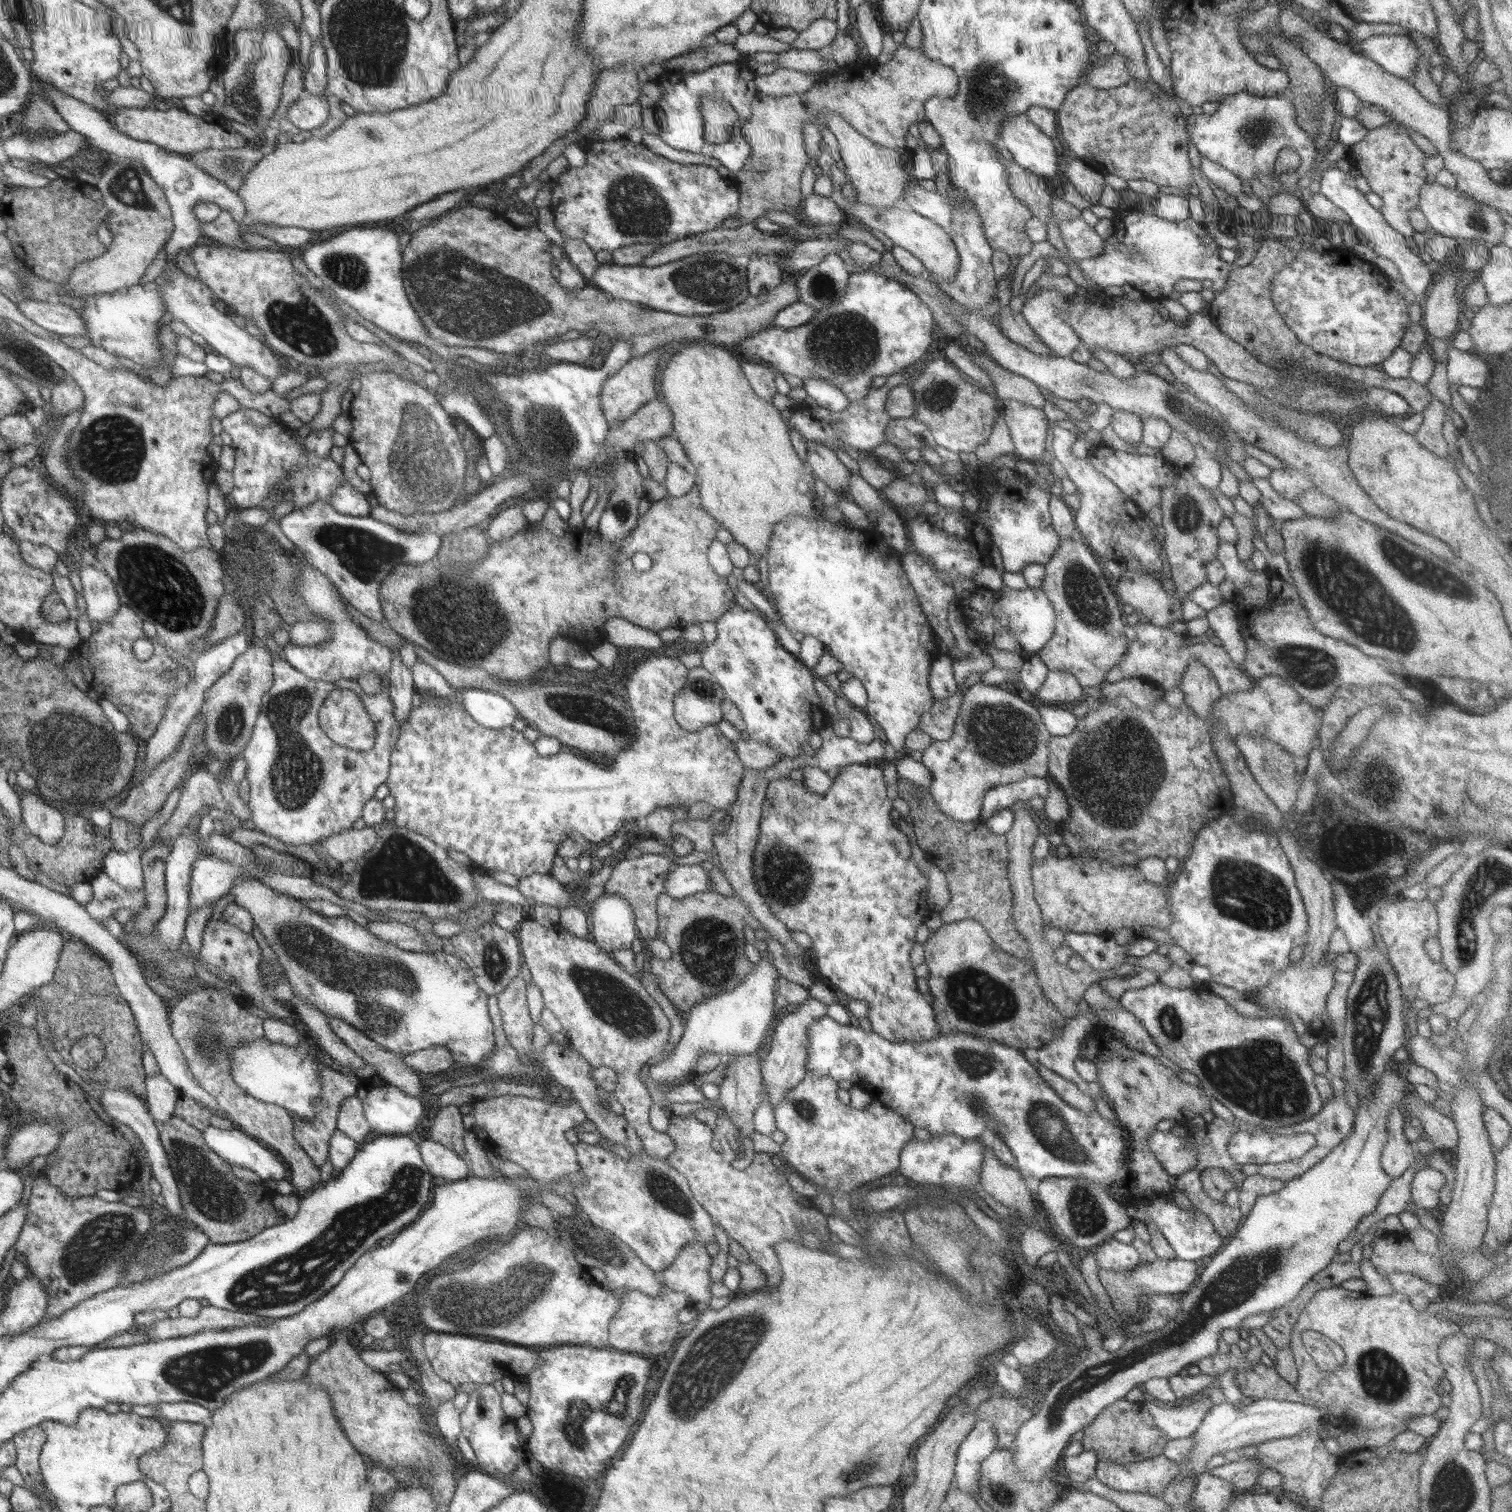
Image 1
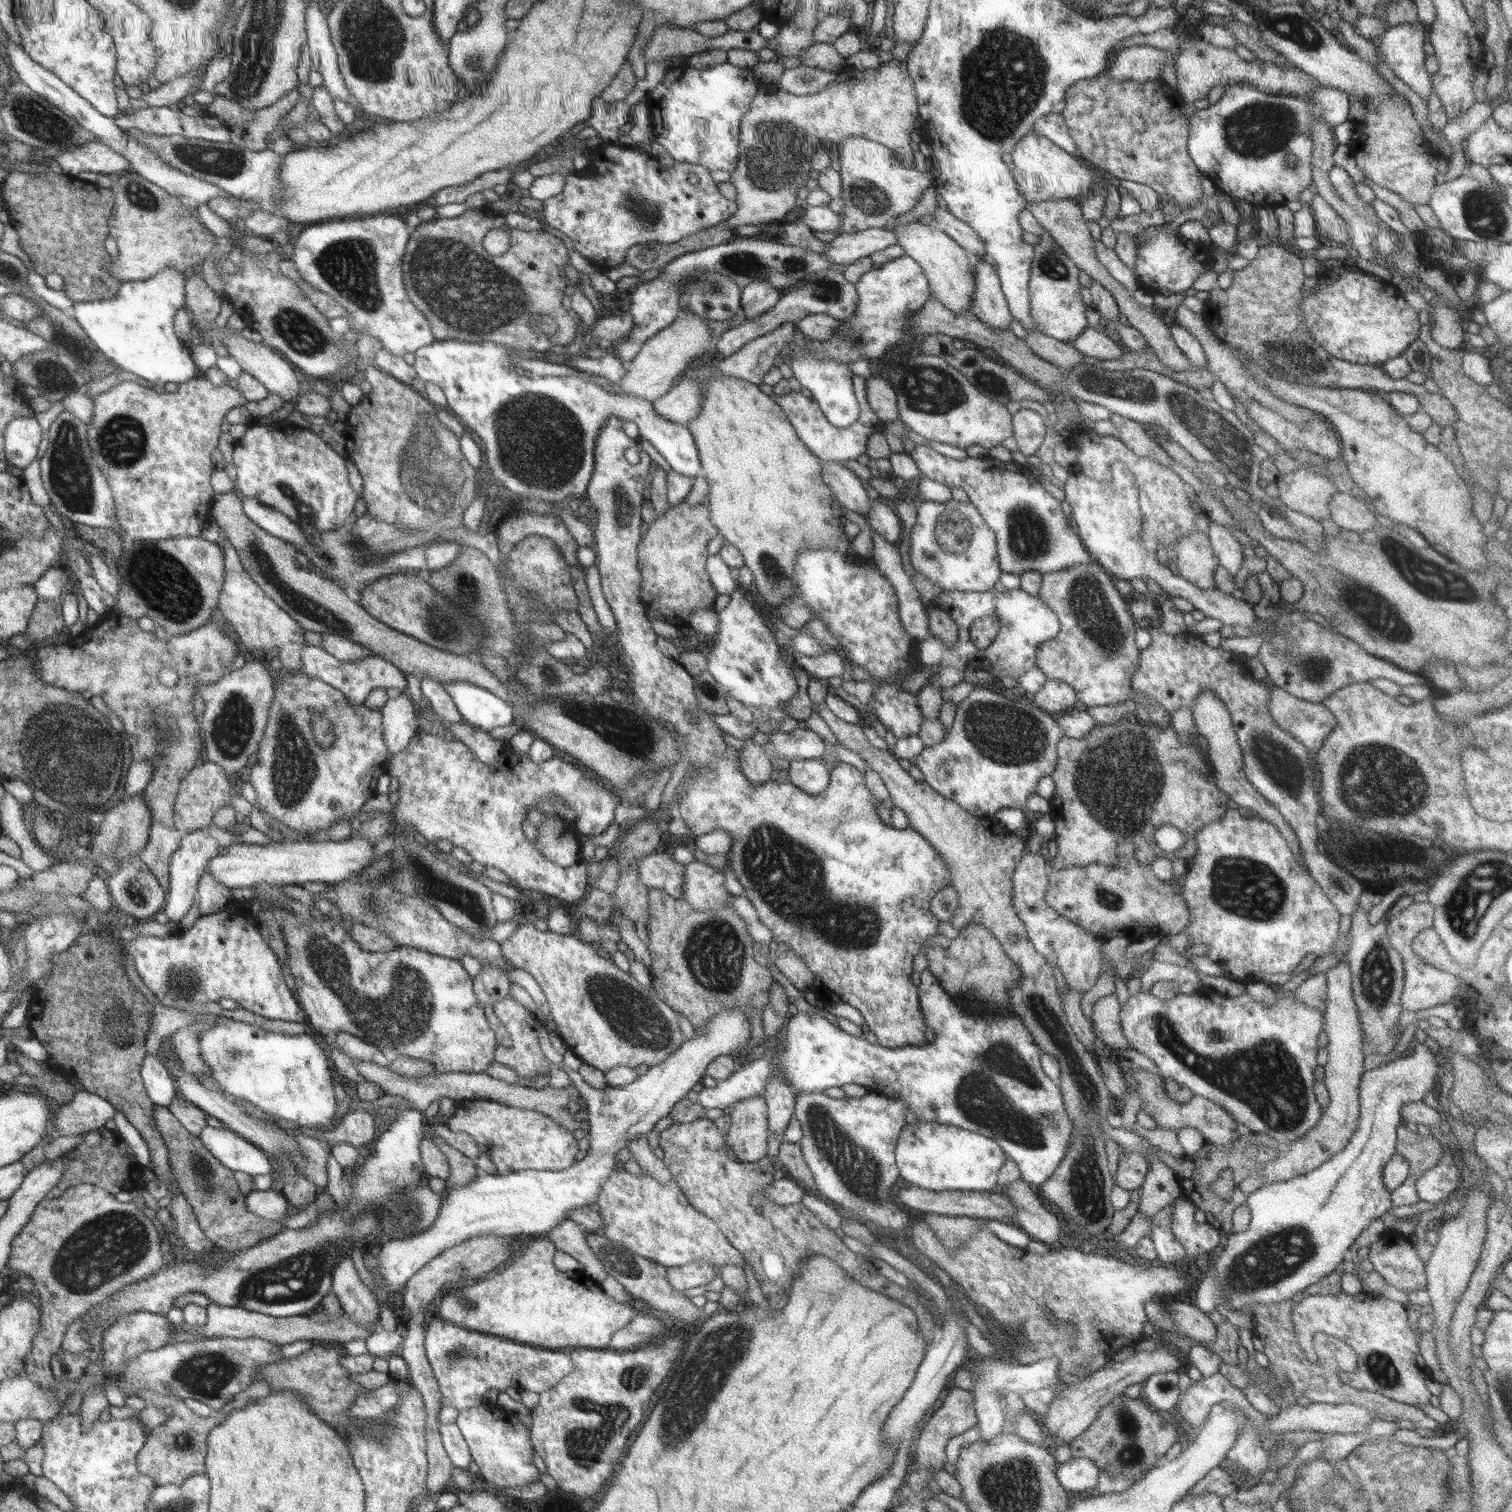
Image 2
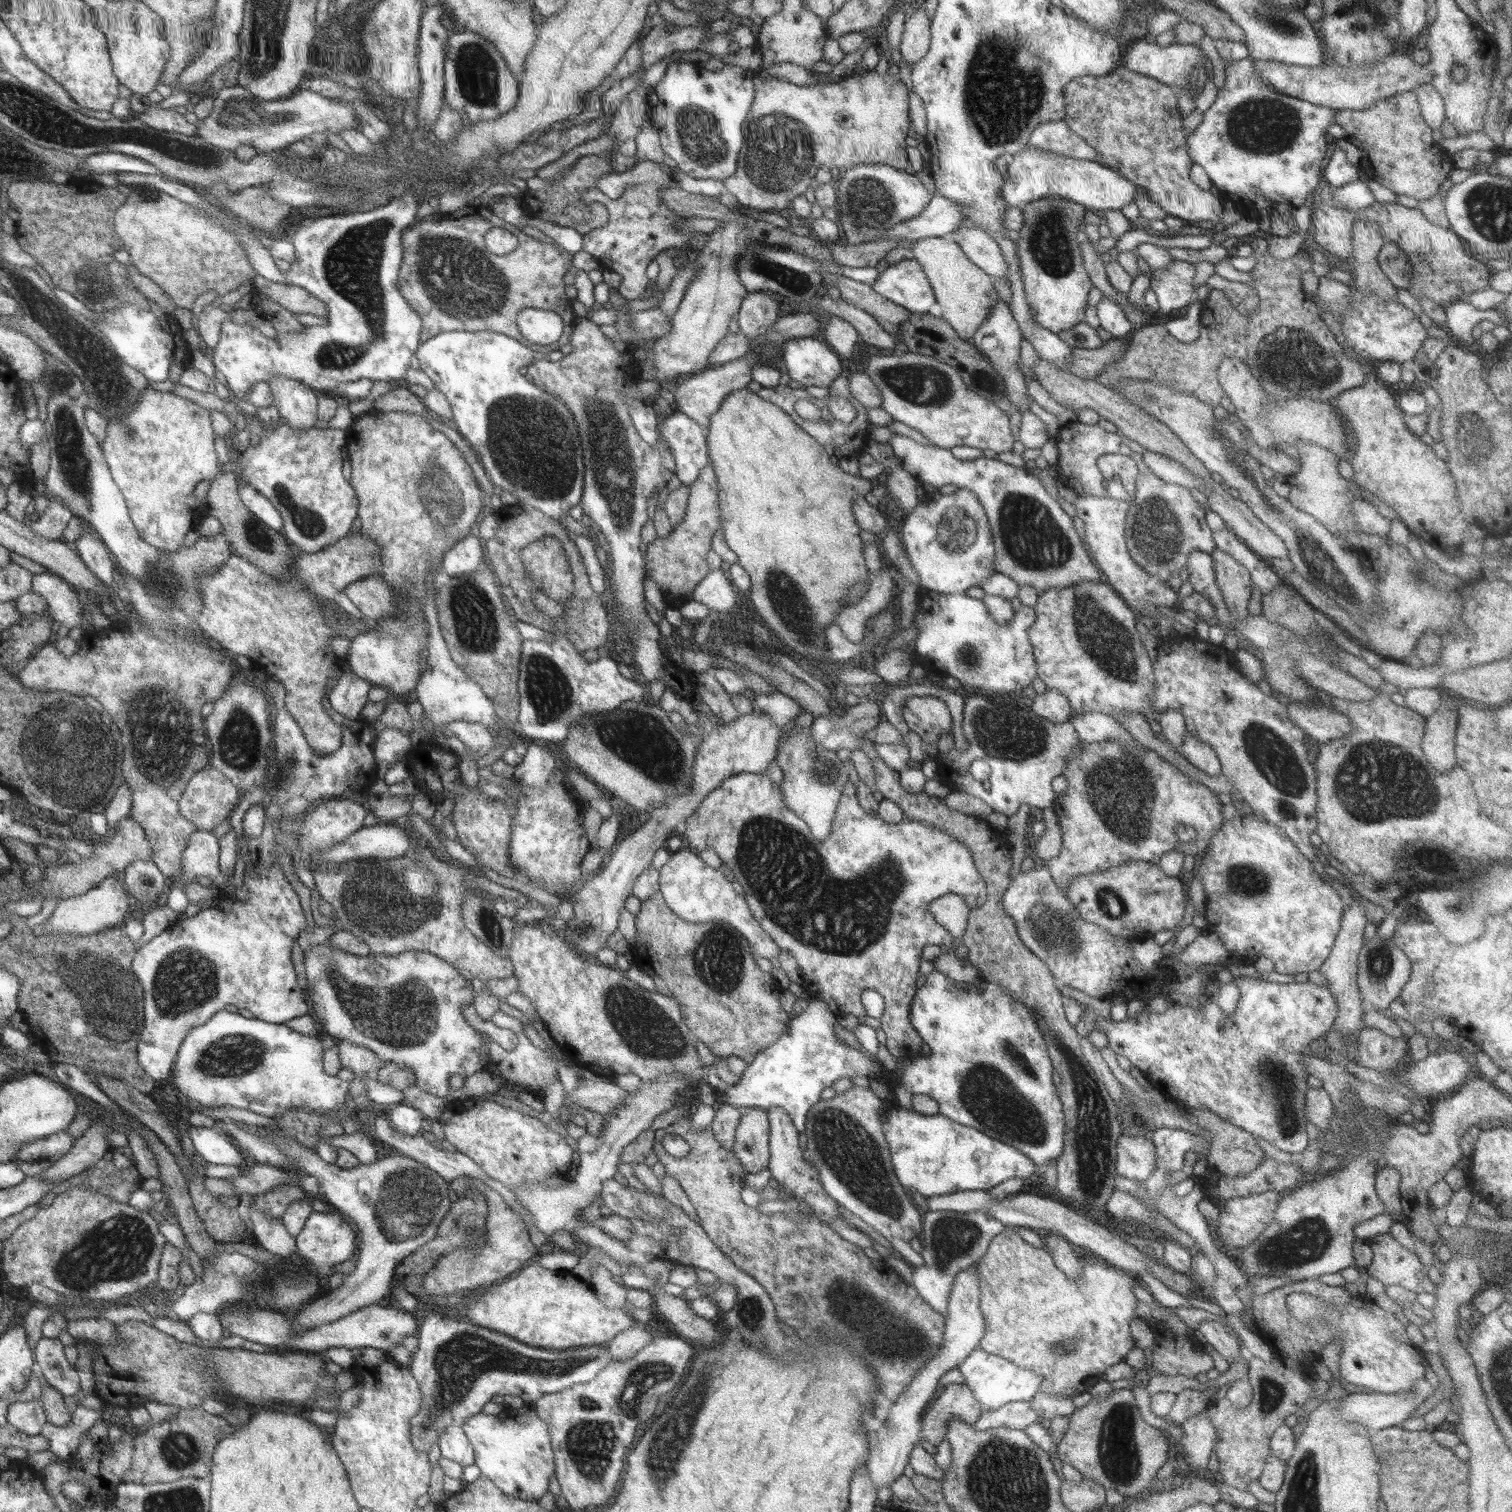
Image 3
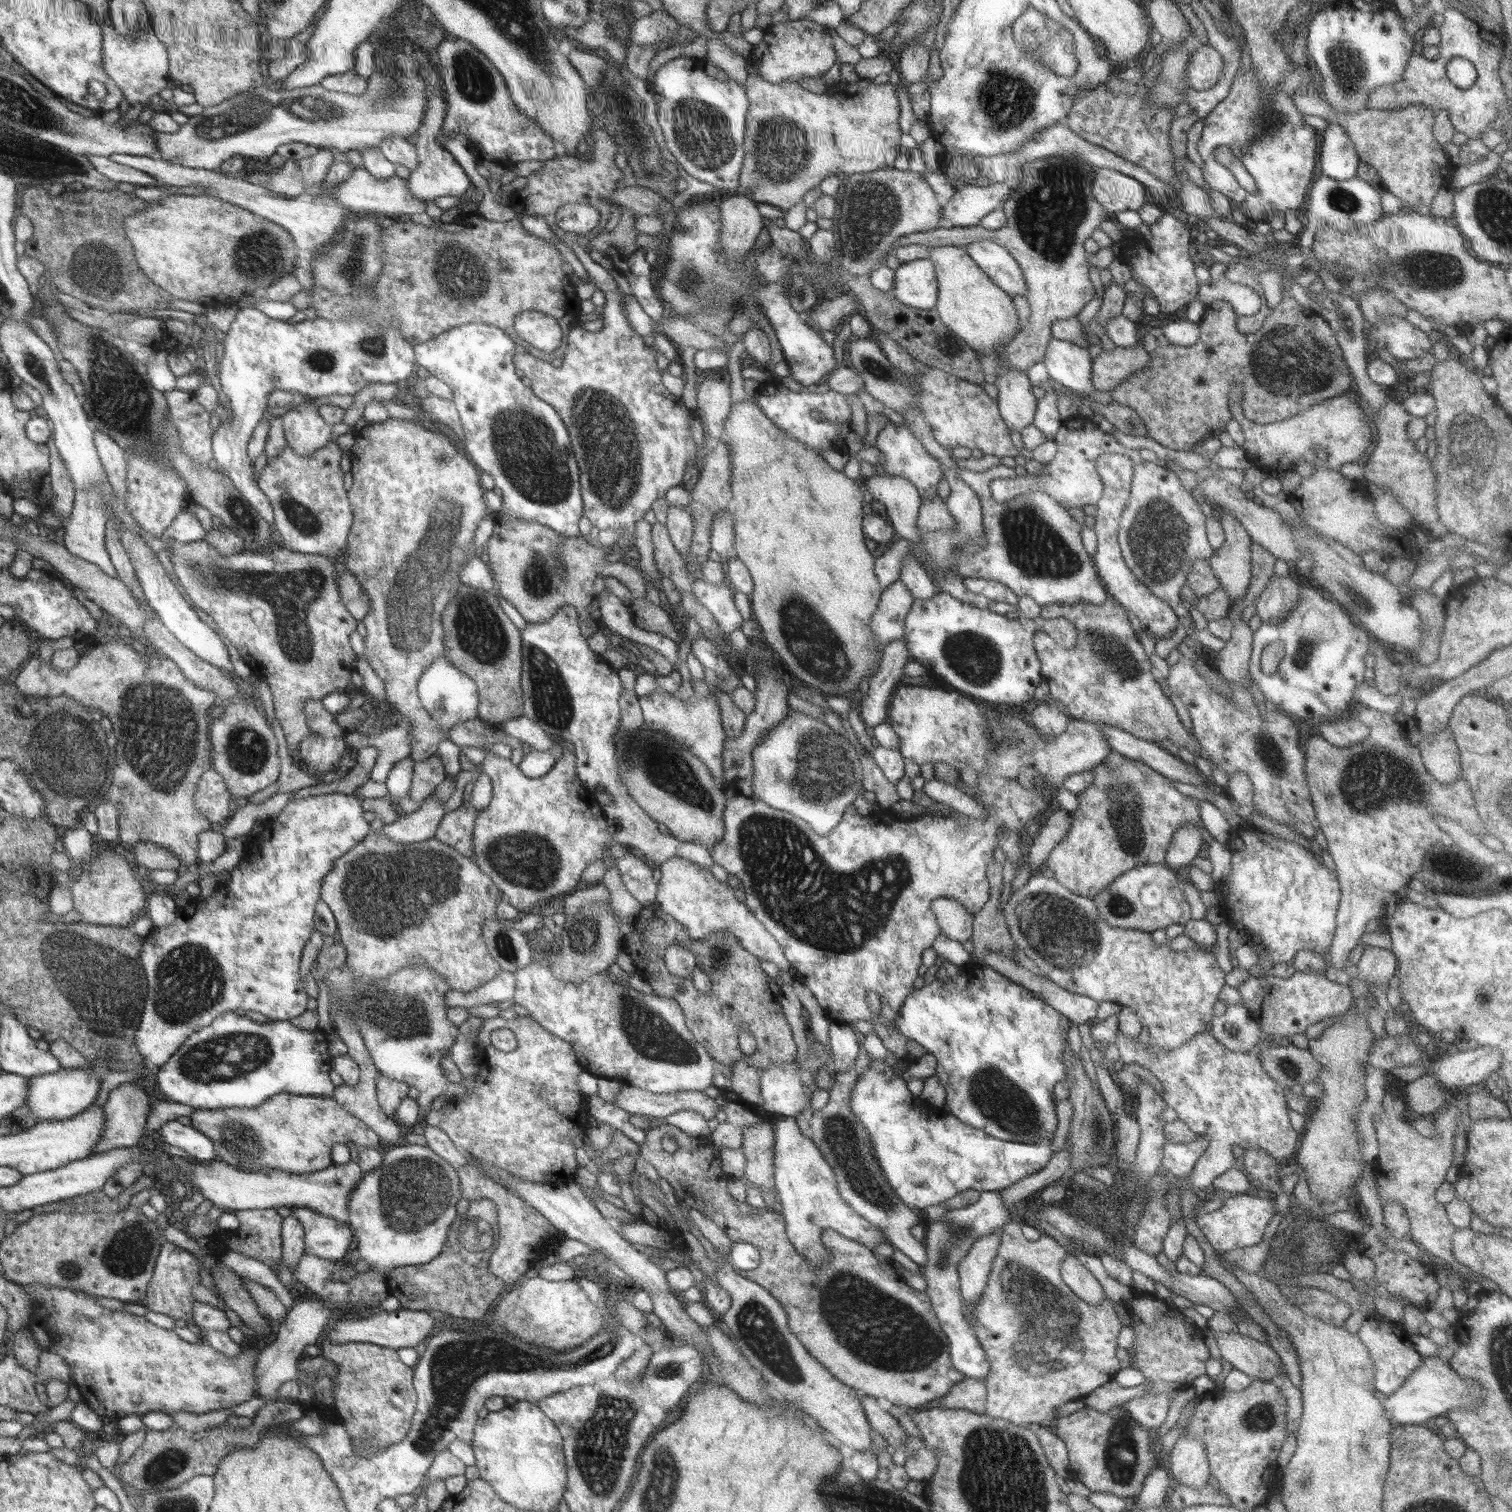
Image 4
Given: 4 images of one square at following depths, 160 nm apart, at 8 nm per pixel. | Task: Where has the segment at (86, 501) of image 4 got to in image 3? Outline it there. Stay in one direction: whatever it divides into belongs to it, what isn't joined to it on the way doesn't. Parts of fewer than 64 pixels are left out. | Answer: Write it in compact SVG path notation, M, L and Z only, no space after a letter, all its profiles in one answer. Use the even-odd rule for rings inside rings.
M84 532L74 541L74 548L87 568L90 568L90 571L106 585L110 585L116 574L115 566L110 560L107 547L102 546L102 541L94 534Z

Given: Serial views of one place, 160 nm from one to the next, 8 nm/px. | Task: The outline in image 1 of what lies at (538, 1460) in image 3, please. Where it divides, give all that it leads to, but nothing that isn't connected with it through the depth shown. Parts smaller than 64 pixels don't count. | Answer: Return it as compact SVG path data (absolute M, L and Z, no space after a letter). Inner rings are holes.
M492 1384L479 1386L475 1392L470 1393L469 1401L460 1415L461 1433L474 1449L478 1460L476 1464L480 1465L485 1474L498 1479L510 1476L524 1460L524 1450L518 1432L502 1432L502 1426L508 1422L510 1417L502 1412L500 1394L494 1390Z

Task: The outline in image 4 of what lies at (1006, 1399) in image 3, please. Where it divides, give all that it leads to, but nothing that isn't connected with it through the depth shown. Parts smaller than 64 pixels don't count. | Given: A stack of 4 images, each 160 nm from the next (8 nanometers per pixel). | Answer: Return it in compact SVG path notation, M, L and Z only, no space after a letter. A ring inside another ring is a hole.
M999 1191L981 1192L978 1194L976 1204L968 1205L963 1209L948 1209L942 1220L933 1221L926 1230L926 1237L922 1240L926 1247L927 1262L921 1266L922 1276L928 1286L924 1292L929 1296L940 1326L948 1337L952 1364L965 1378L977 1378L984 1381L989 1373L989 1360L973 1329L965 1319L957 1266L970 1251L971 1244L983 1236L992 1234L996 1229L1004 1228L1010 1222L1010 1209L1010 1206L1002 1202Z

